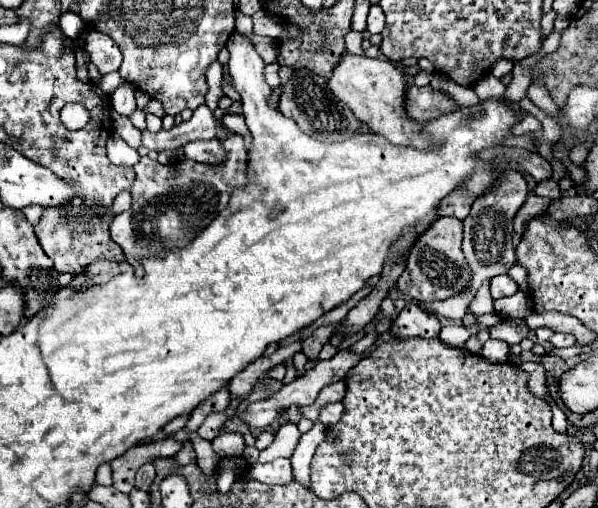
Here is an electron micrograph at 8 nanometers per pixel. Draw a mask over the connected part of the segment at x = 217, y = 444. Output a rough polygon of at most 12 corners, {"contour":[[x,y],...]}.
{"contour":[[220,433],[212,447],[220,457],[240,457],[240,433]]}

